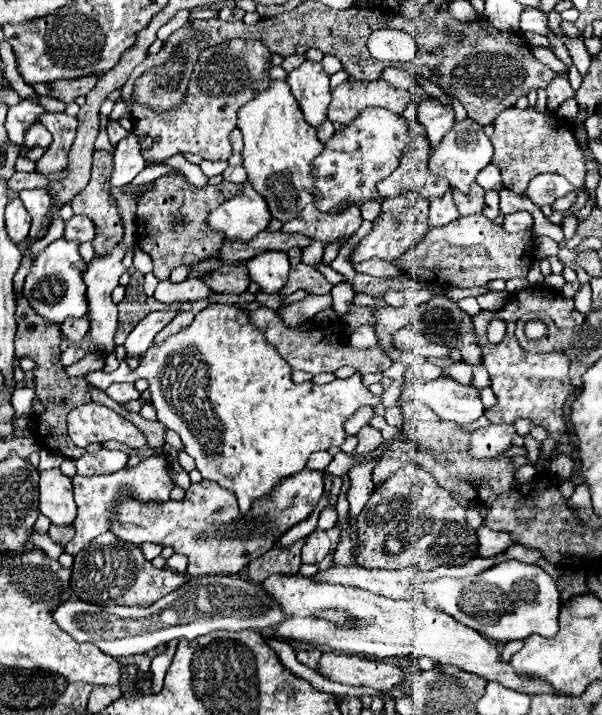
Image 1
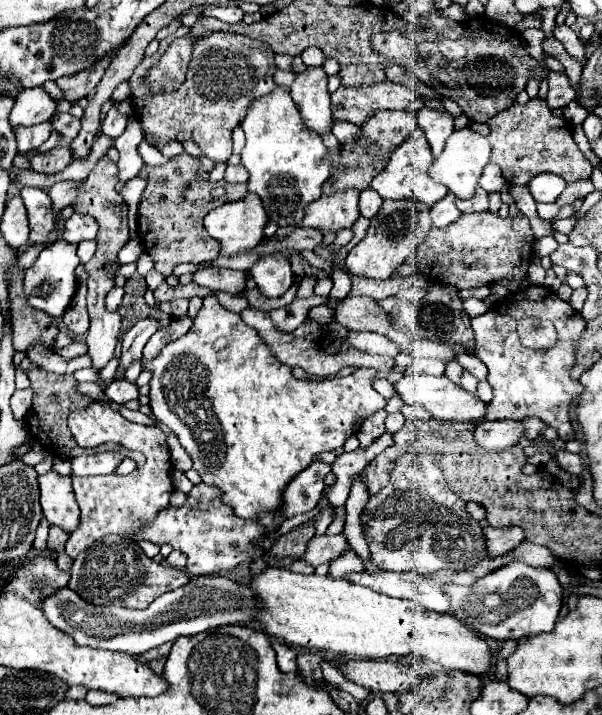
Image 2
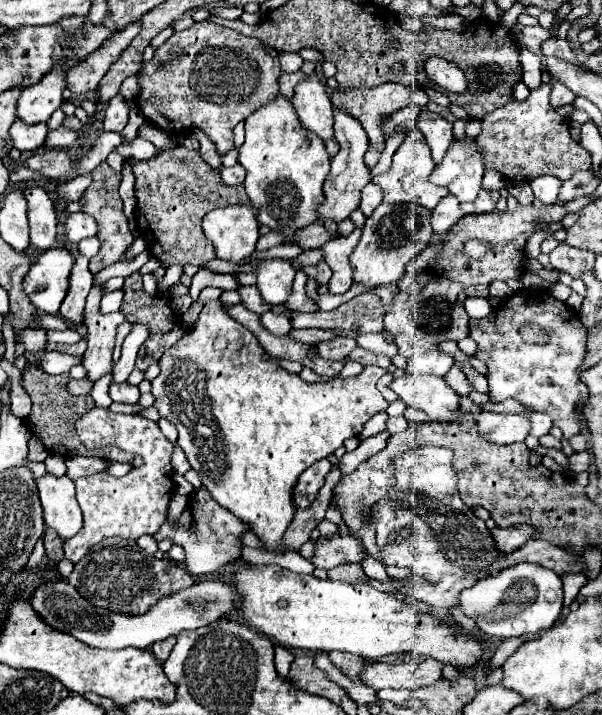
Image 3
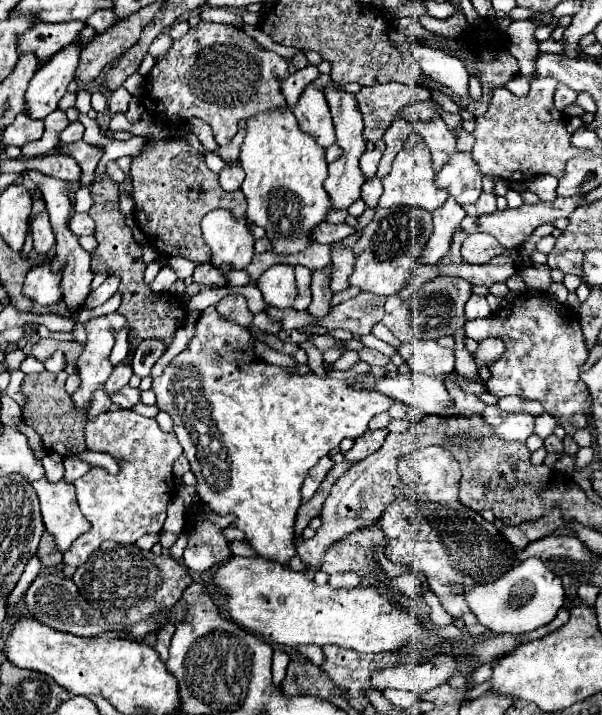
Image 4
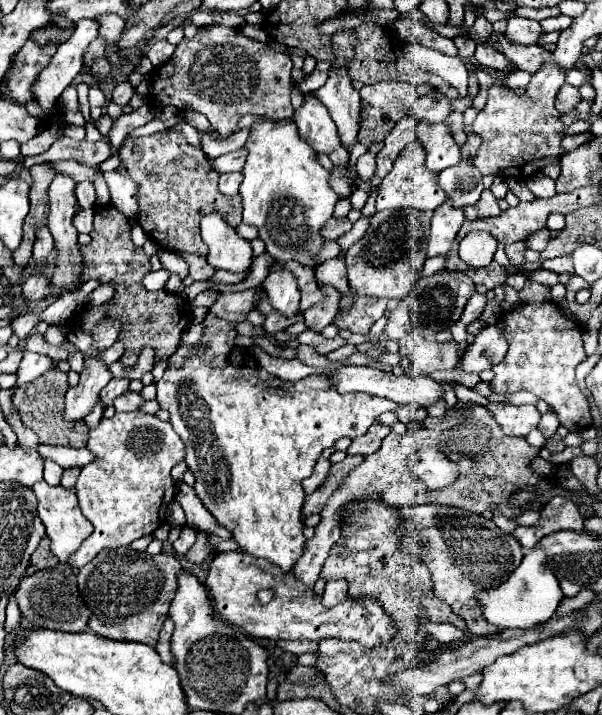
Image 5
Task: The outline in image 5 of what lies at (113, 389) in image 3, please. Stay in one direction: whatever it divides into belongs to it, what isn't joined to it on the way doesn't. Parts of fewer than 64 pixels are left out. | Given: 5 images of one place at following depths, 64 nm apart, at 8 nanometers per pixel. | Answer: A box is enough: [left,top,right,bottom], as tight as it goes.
[114,392,144,412]

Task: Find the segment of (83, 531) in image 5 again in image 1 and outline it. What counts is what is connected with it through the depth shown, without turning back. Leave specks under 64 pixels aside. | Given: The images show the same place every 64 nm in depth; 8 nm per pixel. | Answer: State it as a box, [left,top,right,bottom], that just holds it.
[40,470,76,526]

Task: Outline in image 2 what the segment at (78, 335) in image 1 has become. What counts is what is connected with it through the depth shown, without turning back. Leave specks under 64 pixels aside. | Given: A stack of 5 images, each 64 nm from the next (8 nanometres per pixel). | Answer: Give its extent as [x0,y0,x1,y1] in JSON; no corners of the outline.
[62,264,88,334]

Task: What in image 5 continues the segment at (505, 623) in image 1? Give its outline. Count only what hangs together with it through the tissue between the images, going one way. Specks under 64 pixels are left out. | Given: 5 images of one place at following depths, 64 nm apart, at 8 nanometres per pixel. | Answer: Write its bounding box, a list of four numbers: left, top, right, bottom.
[476,548,564,628]

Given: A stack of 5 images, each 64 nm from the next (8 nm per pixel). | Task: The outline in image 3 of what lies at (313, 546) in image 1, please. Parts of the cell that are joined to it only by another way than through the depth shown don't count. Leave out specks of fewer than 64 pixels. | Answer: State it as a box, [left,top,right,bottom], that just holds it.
[312,536,364,570]

